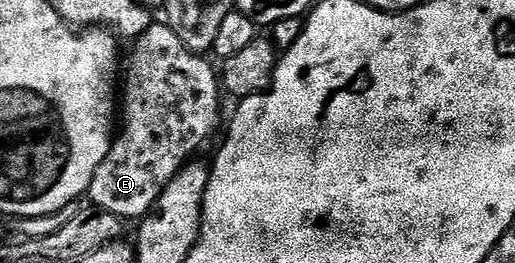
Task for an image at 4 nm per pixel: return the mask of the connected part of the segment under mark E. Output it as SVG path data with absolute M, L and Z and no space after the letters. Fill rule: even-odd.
M153 23L137 40L132 42L129 66L123 69L123 113L125 126L113 138L107 159L99 163L99 171L89 184L88 198L96 208L111 211L122 219L146 217L155 207L159 195L175 179L178 171L198 156L197 153L217 133L221 121L221 97L219 73L208 56L193 53L164 23Z

